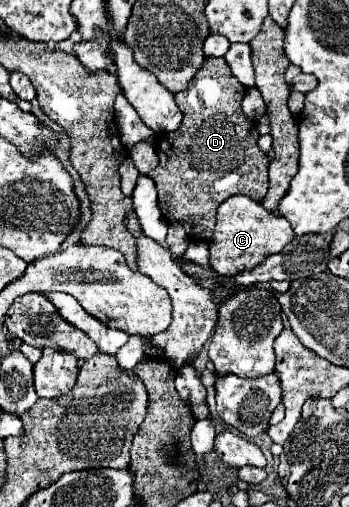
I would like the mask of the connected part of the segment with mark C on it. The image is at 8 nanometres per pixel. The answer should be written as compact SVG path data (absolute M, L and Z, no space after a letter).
M232 196L218 208L216 228L210 242L210 266L218 274L236 274L240 270L250 270L266 256L280 252L288 242L292 242L292 238L294 230L284 216L270 214L260 202L254 202L248 196Z

